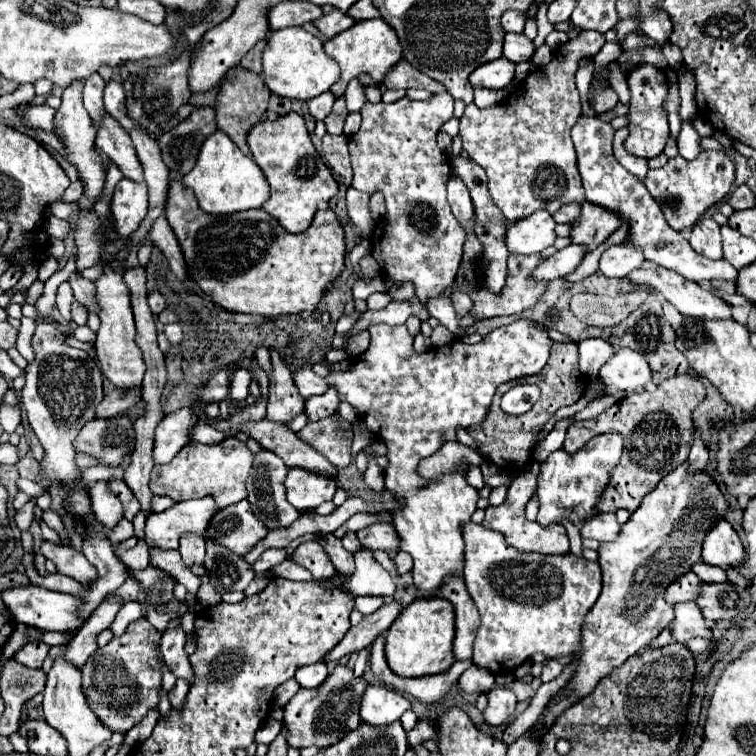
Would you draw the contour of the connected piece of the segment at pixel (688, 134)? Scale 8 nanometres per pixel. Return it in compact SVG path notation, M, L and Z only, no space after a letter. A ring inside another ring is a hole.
M682 123L682 131L680 131L680 137L678 137L678 151L688 161L702 153L700 135L696 133L696 129L690 123Z

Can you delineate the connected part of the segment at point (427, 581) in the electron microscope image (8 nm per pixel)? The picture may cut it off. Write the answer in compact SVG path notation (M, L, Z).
M516 319L510 325L498 327L476 345L464 345L460 339L454 339L446 347L430 349L422 355L414 353L414 337L406 325L386 327L386 323L378 323L370 327L370 333L370 347L346 373L334 371L328 377L318 377L312 367L306 367L294 373L294 383L304 399L320 395L328 385L334 385L340 399L354 405L366 427L386 441L390 463L384 481L398 499L404 499L394 511L394 527L402 539L400 549L414 559L414 585L424 597L434 597L446 577L462 577L466 547L462 527L476 511L478 491L464 479L468 465L462 465L452 475L442 475L438 479L440 485L436 485L416 473L418 461L442 447L442 433L450 441L456 439L454 429L458 425L470 427L484 421L500 383L542 371L554 341L532 319Z

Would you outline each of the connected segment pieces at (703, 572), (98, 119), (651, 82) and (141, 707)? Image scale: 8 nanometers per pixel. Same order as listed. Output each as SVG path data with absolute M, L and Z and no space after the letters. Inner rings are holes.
M696 563L692 567L692 571L704 581L704 583L722 583L726 581L726 571L720 569L720 567L714 567L714 565L708 565L708 563Z
M92 73L86 79L86 87L84 87L84 107L86 107L88 115L90 115L96 131L98 131L98 123L102 123L102 115L104 115L104 103L102 103L104 87L106 87L106 83L102 81L102 77L98 73Z
M642 63L642 65L636 65L632 67L628 73L626 73L626 81L628 81L628 87L630 87L630 123L628 123L628 129L630 129L630 135L628 139L624 141L624 147L628 153L636 155L636 157L644 157L644 159L650 159L650 157L656 157L662 153L668 137L670 137L670 131L668 131L668 113L666 113L666 107L664 107L664 101L668 97L668 77L662 69L650 65L650 63Z
M148 619L132 621L124 635L114 637L108 645L94 651L82 667L82 691L94 715L118 733L130 731L138 725L148 709L158 709L162 689L162 631L148 623Z

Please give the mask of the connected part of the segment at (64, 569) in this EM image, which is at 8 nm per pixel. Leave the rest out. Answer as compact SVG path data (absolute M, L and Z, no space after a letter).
M48 541L42 543L42 553L46 559L50 559L58 573L68 575L76 579L82 585L94 585L98 573L96 567L78 551L74 551L70 545L52 545Z

